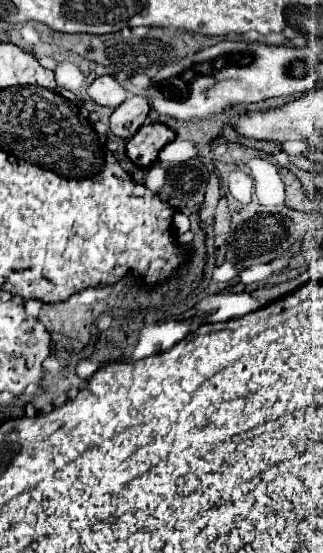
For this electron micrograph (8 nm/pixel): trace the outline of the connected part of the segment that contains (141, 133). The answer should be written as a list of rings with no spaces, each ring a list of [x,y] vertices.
[[[162,123],[144,125],[126,143],[126,155],[134,165],[146,169],[158,159],[160,149],[166,143],[170,143],[172,139],[174,139],[174,131],[170,131],[170,127],[166,127]]]

